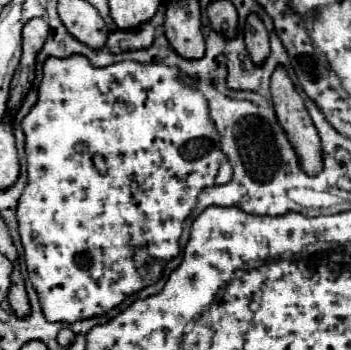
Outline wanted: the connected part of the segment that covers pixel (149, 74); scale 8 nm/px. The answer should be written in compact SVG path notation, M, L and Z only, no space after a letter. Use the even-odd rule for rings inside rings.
M73 54L67 58L51 56L45 62L43 80L39 84L39 98L21 122L23 132L25 132L25 154L27 154L27 174L29 176L27 176L27 186L17 202L17 220L19 220L21 244L25 248L29 280L31 280L33 288L37 290L43 314L49 322L77 322L77 320L85 320L85 318L93 318L93 316L103 316L107 310L121 304L127 296L145 288L145 278L139 274L139 270L135 266L135 250L145 248L147 256L159 260L161 264L175 258L179 254L179 236L183 230L183 228L177 228L179 226L177 222L183 222L191 214L191 210L197 204L197 196L203 188L227 184L231 180L233 168L219 146L219 132L217 132L215 124L211 122L207 100L193 86L195 86L195 78L181 78L179 68L157 64L157 62L145 64L145 62L125 60L125 62L105 66L105 68L95 68L81 54ZM95 154L103 156L105 172L99 172L95 168L95 162L93 162Z

